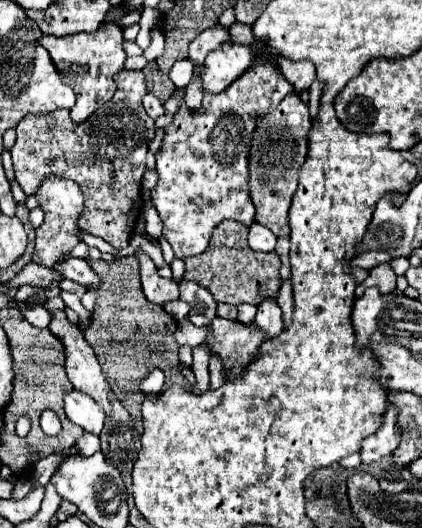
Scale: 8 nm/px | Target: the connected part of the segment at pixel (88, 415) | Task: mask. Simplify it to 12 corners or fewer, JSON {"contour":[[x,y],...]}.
{"contour":[[76,389],[64,395],[66,417],[84,431],[102,431],[104,411]]}

